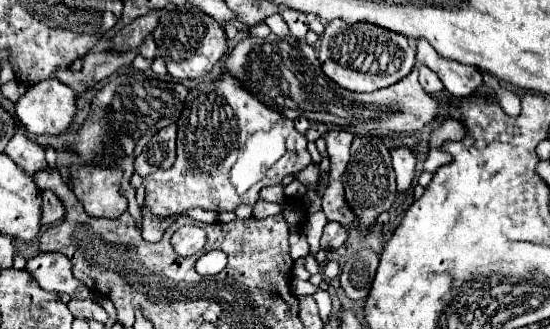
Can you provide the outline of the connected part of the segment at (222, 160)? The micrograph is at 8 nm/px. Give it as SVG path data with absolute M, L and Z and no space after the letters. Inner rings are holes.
M221 73L217 79L199 81L189 87L189 95L183 103L183 111L177 119L177 159L171 169L157 171L143 177L143 183L137 189L137 201L141 207L147 207L157 217L169 217L183 213L191 207L203 207L207 211L235 211L237 205L253 205L259 199L259 191L265 185L277 185L287 175L297 175L311 163L307 151L307 139L295 131L293 121L283 119L287 127L287 151L285 155L267 169L267 177L261 183L255 183L245 195L239 195L229 181L229 171L237 161L237 155L247 139L255 131L269 131L281 113L261 103L253 97L241 83L229 73Z

